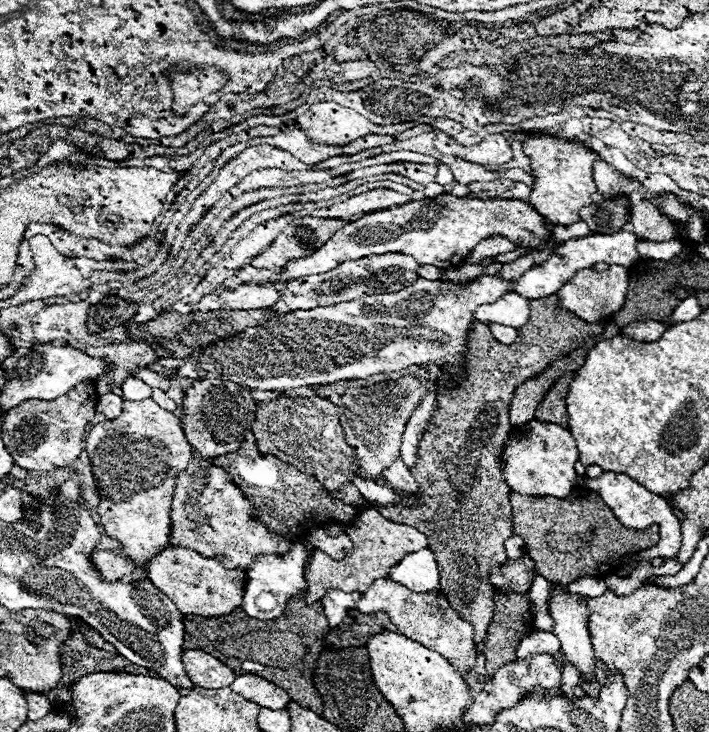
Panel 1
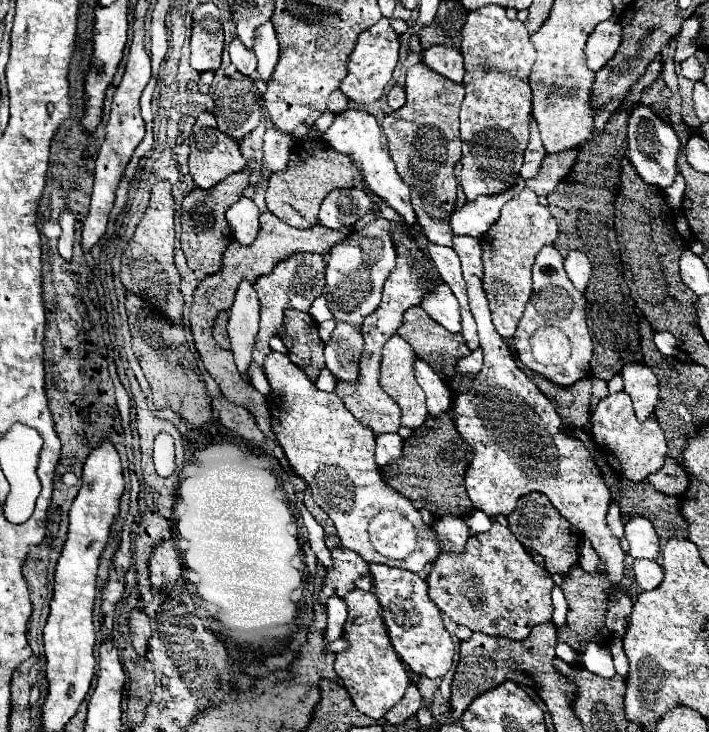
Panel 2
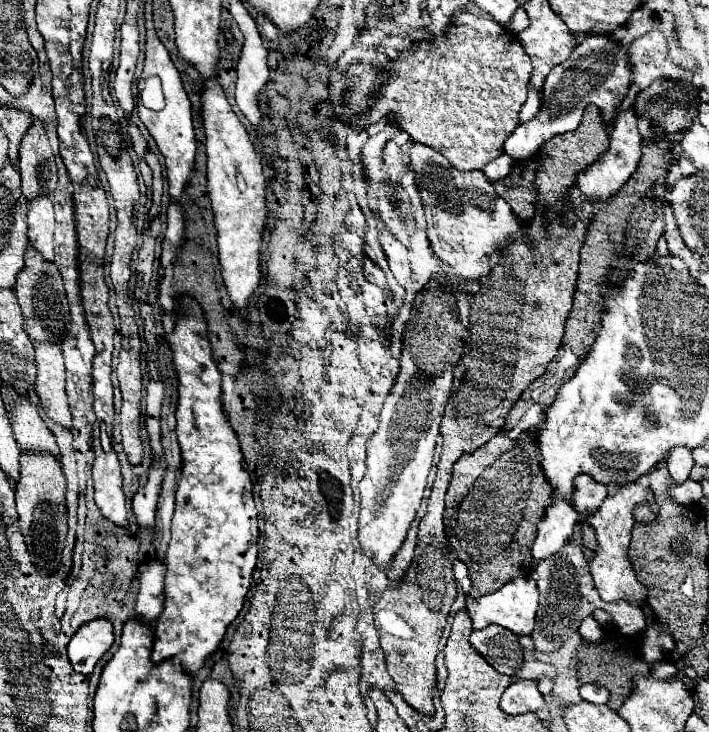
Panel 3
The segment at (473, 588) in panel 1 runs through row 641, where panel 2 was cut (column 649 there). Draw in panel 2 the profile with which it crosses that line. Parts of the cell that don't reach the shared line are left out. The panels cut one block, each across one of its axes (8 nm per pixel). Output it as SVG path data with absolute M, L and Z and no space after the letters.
M666 456L664 466L660 470L656 470L654 474L650 474L646 480L654 488L658 488L658 492L668 494L668 496L682 496L682 492L686 492L686 488L688 488L688 474L678 464L678 460L670 458L670 456Z

